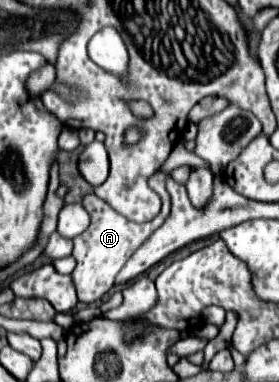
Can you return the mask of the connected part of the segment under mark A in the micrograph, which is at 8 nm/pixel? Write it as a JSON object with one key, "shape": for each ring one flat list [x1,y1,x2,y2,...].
{"shape":[[158,172,158,174,150,176,150,180,148,180,148,186,162,198,162,210,154,220,144,222,144,224,136,224,136,222,124,218,110,204,100,200,96,194,86,194,84,196,82,206,90,212,92,222,90,222,86,232,82,232,80,236,74,238,72,256,76,260,76,268,70,274,80,302,100,300,114,286,114,278,116,278,118,270,122,268,122,264,126,264,126,260,130,258,134,248,138,248,138,244,142,244,142,240,146,240,146,236,150,236,150,232,154,232,154,228,162,226,162,222,170,214,170,196,166,192,166,178,168,178,168,174]]}

